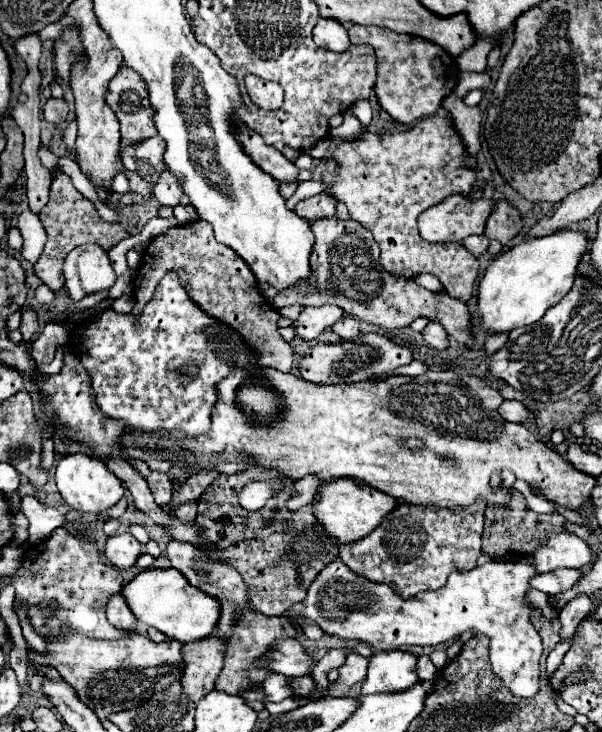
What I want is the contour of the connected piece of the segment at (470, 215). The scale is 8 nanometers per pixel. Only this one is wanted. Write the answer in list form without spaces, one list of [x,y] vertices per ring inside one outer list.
[[[453,194],[419,216],[419,234],[427,242],[461,242],[471,234],[483,234],[491,204]]]

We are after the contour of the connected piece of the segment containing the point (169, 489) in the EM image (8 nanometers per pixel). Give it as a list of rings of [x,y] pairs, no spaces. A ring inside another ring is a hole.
[[[137,462],[133,464],[133,468],[137,472],[141,472],[141,476],[145,476],[149,480],[151,492],[155,496],[155,502],[159,506],[167,506],[171,502],[171,494],[173,494],[173,482],[165,472],[153,472],[145,462]]]

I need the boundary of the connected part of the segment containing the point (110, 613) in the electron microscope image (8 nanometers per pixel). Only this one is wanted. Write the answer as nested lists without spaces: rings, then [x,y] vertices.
[[[113,594],[109,596],[107,604],[105,604],[105,612],[107,612],[107,618],[113,626],[117,628],[129,628],[129,630],[141,630],[141,624],[137,622],[137,618],[131,614],[125,598],[121,594]]]

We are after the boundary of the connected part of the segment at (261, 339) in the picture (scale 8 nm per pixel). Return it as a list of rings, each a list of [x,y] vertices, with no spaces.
[[[197,220],[193,224],[175,226],[169,228],[165,234],[153,238],[153,242],[143,254],[141,266],[135,276],[133,312],[141,312],[147,300],[153,296],[159,280],[171,270],[181,276],[179,280],[191,300],[195,300],[211,316],[225,320],[225,324],[229,324],[237,332],[241,330],[241,336],[245,336],[245,340],[249,340],[249,344],[253,344],[257,352],[261,352],[263,366],[271,366],[281,372],[291,372],[293,350],[281,338],[277,326],[281,314],[261,296],[257,288],[257,278],[245,264],[245,260],[241,260],[241,256],[237,256],[237,252],[233,252],[229,246],[215,240],[212,226],[208,222]]]

